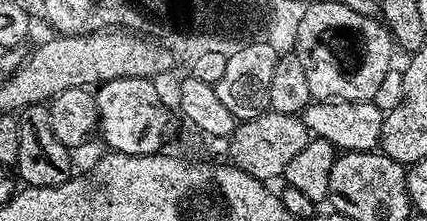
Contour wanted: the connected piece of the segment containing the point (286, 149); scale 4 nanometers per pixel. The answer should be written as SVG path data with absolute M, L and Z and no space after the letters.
M266 111L255 119L238 124L237 130L227 139L228 160L238 169L247 171L247 175L266 183L273 183L276 177L284 178L287 163L291 163L291 159L295 159L295 155L299 155L299 151L307 147L309 140L310 131L301 122L298 114Z

